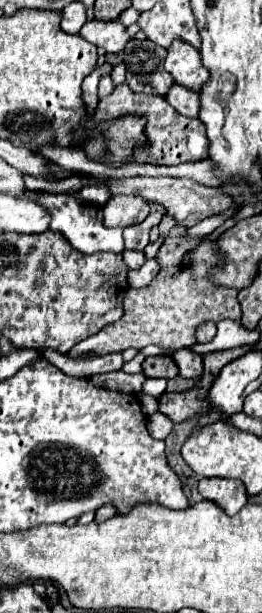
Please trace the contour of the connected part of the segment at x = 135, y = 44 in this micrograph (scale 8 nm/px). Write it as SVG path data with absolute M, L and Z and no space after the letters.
M129 39L123 49L123 63L127 65L127 85L135 93L165 95L171 85L169 75L163 73L165 49L153 45L149 39Z

